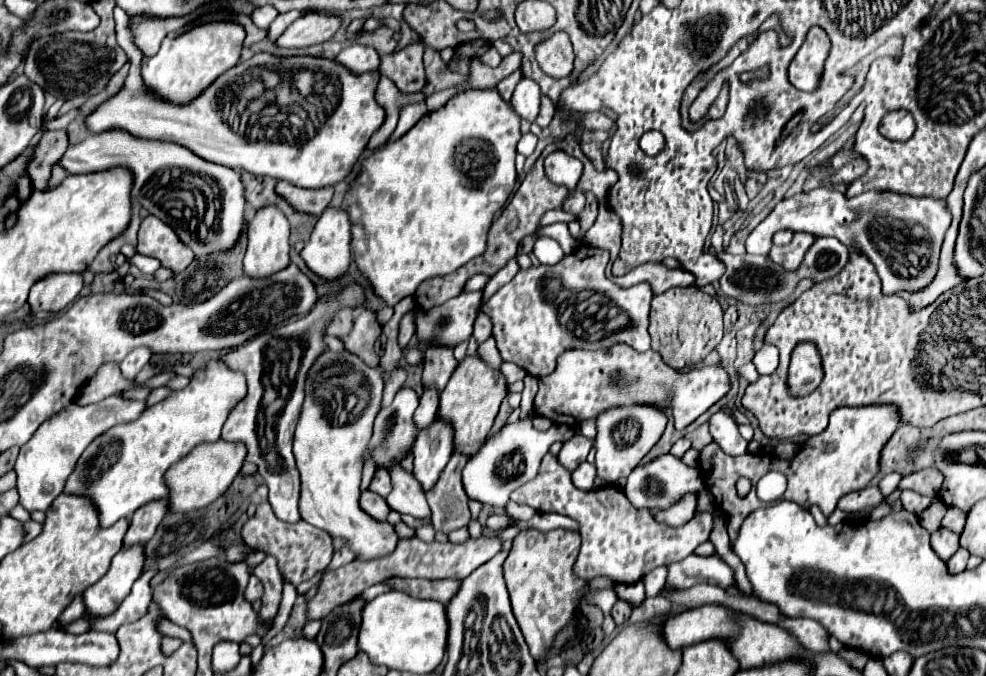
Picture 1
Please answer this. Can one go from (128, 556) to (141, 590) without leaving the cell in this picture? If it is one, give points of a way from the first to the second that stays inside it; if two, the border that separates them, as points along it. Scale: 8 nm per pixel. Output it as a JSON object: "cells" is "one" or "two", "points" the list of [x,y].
{"cells":"two","points":[[91,620],[104,619],[112,615],[127,598],[132,586],[142,575],[142,572]]}

